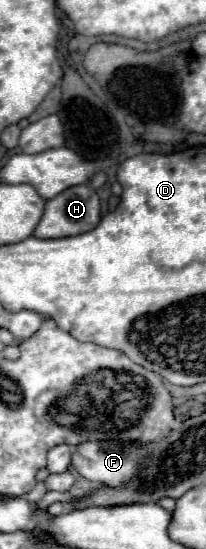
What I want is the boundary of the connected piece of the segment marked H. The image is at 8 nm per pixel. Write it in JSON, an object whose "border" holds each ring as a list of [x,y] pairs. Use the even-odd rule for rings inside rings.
{"border":[[[78,184],[46,200],[42,218],[34,228],[36,238],[76,236],[96,228],[100,222],[100,200],[94,188]]]}

